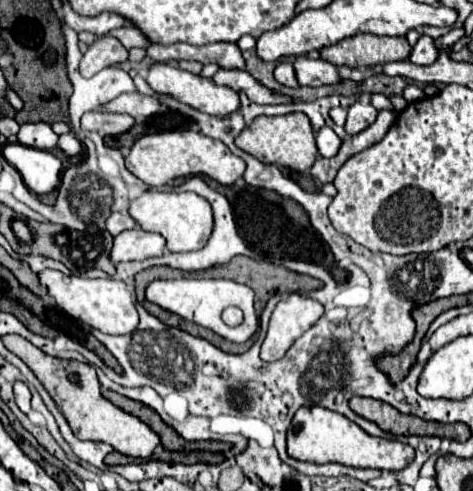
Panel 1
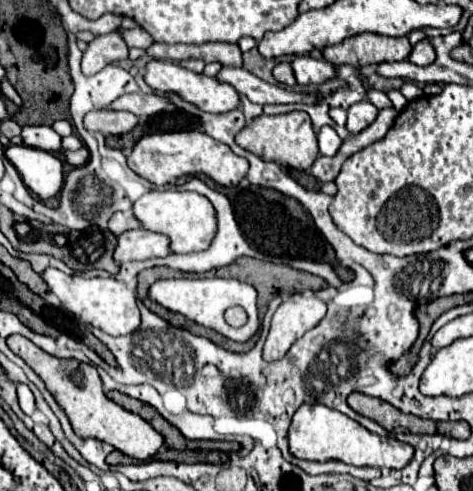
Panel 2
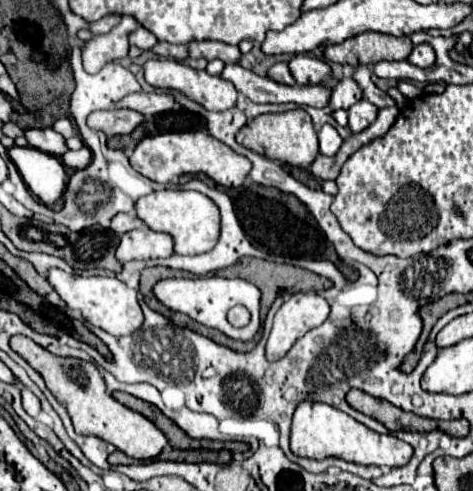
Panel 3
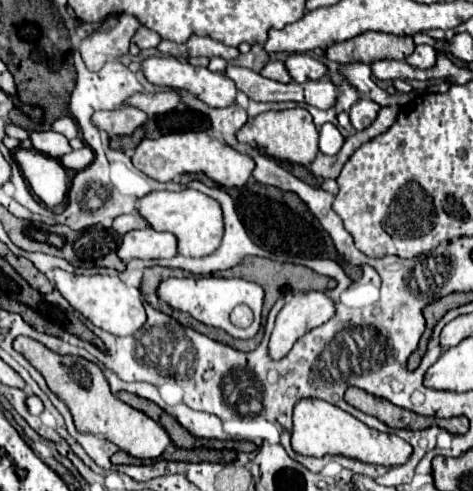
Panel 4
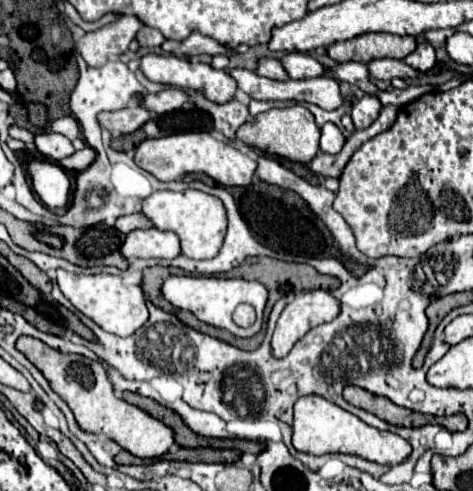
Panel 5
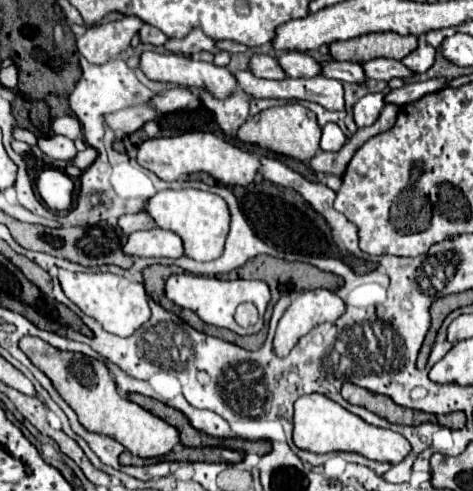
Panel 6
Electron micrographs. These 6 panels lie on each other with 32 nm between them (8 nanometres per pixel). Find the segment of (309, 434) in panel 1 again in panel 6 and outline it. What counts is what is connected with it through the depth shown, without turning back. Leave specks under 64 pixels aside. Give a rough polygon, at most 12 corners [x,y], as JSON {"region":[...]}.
{"region":[[318,392],[294,404],[294,444],[402,462],[410,442]]}

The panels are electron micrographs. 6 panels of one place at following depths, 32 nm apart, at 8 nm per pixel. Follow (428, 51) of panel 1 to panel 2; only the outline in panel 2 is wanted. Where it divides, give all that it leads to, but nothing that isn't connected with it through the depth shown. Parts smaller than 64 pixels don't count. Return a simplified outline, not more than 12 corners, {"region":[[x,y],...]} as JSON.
{"region":[[428,40],[412,48],[408,60],[416,66],[428,66],[436,52]]}

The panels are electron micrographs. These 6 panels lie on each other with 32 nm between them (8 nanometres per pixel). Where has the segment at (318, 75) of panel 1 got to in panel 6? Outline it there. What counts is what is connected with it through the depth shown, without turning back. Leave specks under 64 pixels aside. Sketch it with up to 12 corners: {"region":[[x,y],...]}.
{"region":[[286,52],[276,62],[290,78],[312,78],[320,64],[306,52]]}

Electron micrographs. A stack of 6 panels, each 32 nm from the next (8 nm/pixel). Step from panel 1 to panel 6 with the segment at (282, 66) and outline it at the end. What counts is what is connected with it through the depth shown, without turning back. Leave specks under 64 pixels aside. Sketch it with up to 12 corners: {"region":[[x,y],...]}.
{"region":[[254,54],[248,70],[256,78],[284,80],[284,70],[268,54]]}

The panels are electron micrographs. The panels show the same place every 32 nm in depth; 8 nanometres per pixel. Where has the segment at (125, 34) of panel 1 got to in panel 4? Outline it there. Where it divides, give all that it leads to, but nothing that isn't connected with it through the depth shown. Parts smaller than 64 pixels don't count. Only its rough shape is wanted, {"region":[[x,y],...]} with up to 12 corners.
{"region":[[140,26],[132,42],[140,48],[156,48],[162,38],[150,28]]}

